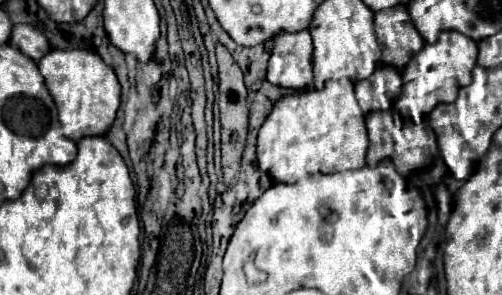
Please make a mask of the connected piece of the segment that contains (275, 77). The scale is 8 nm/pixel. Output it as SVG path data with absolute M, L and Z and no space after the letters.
M307 30L301 32L279 32L273 38L275 46L269 58L269 68L267 68L267 80L275 86L281 88L295 88L295 90L303 90L303 88L311 88L313 84L313 40L311 34Z

